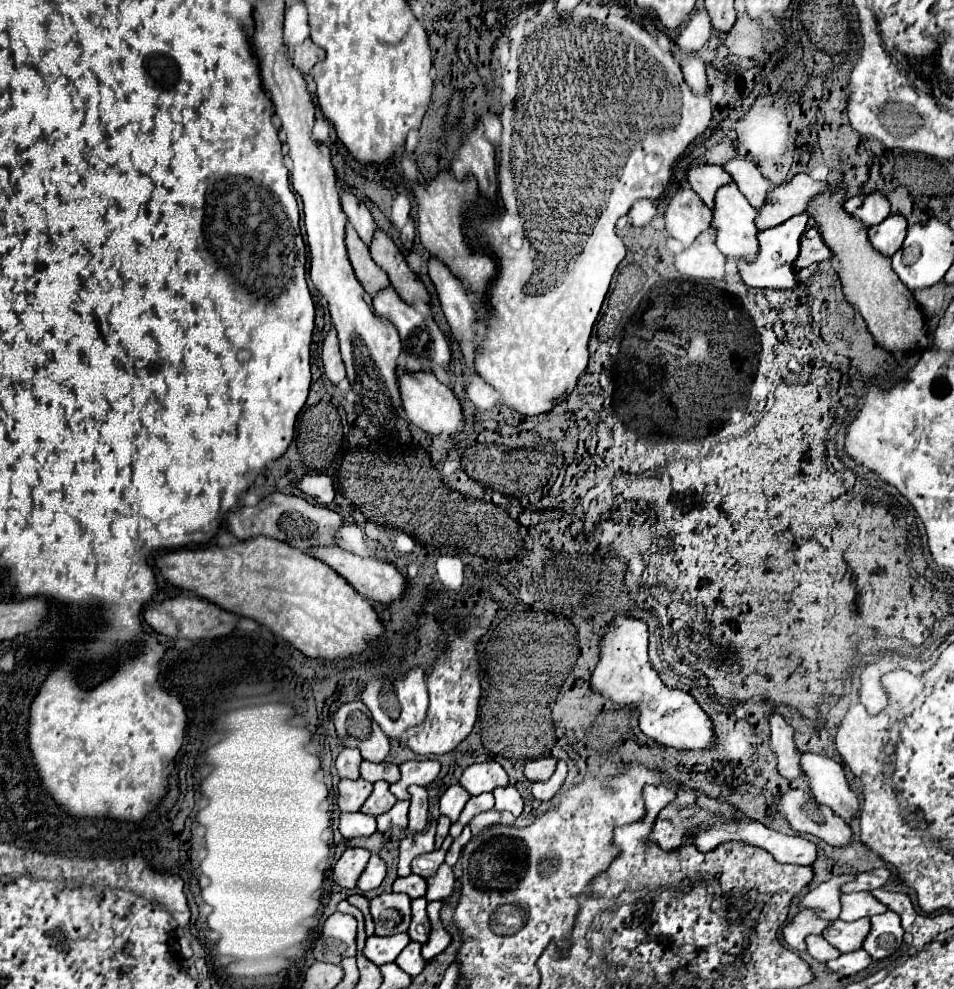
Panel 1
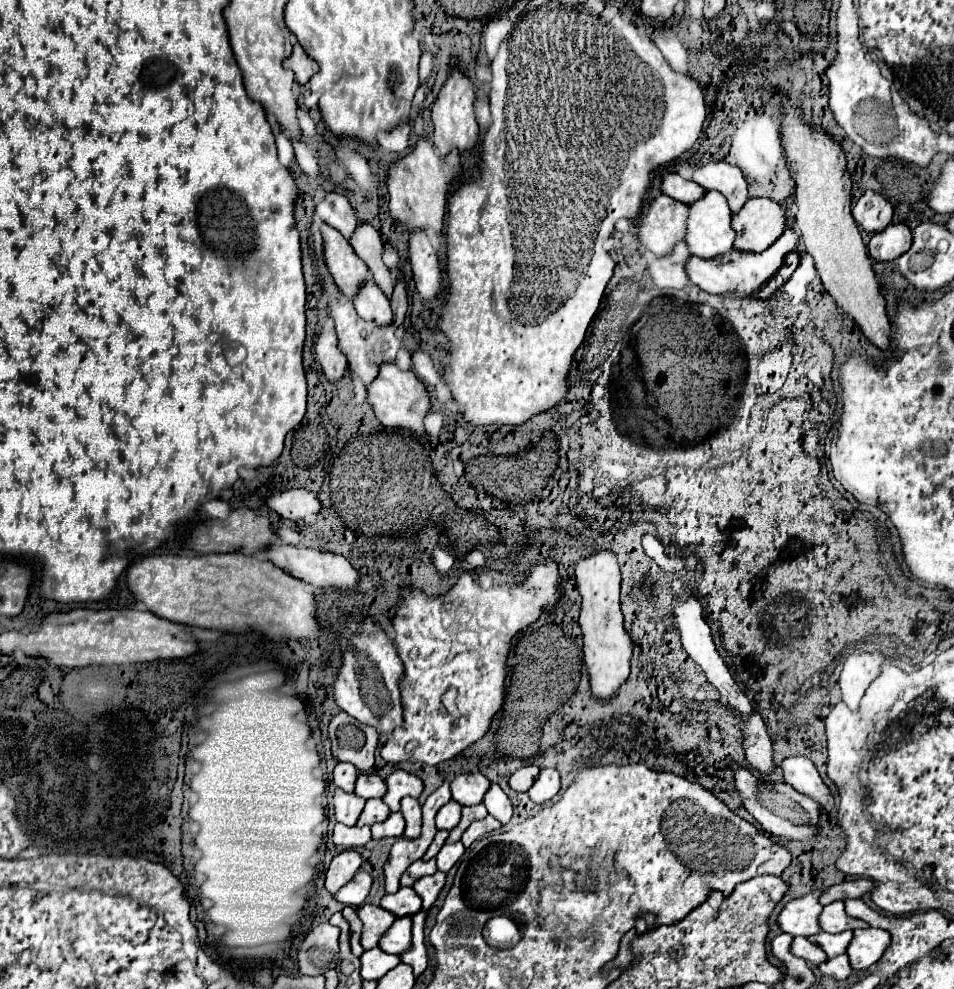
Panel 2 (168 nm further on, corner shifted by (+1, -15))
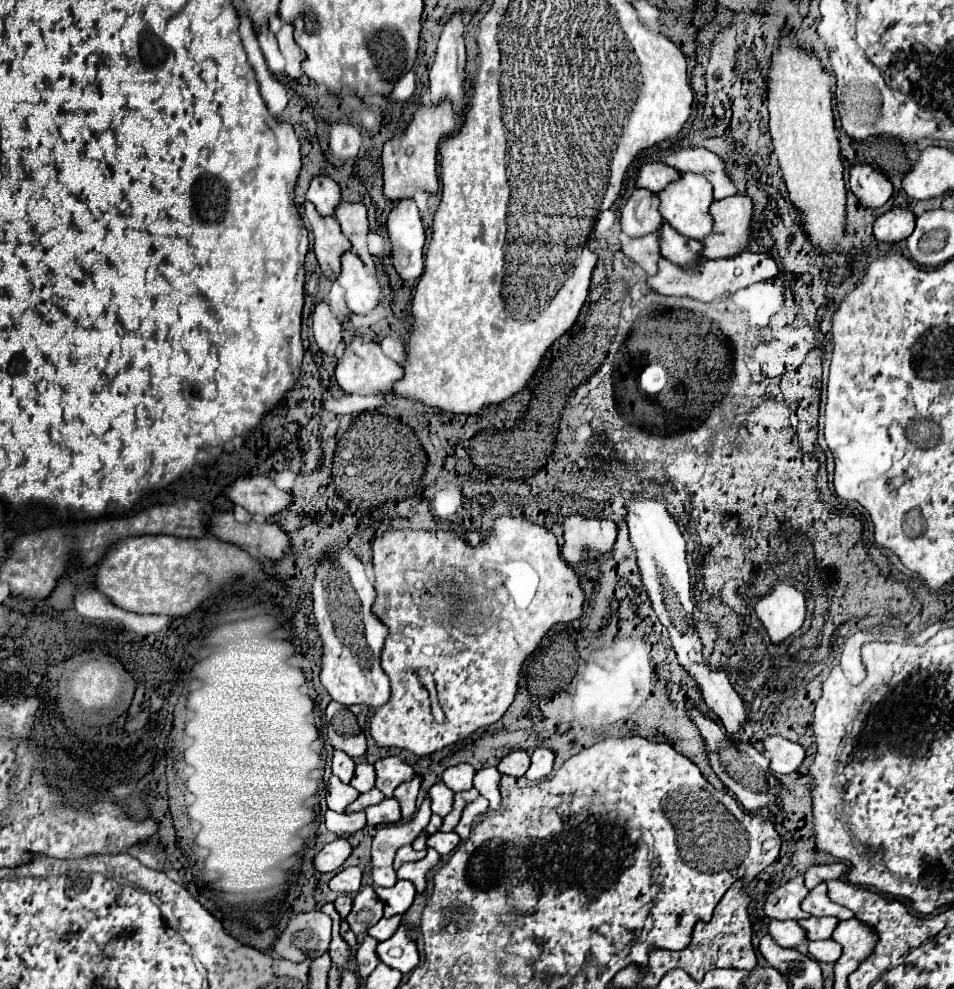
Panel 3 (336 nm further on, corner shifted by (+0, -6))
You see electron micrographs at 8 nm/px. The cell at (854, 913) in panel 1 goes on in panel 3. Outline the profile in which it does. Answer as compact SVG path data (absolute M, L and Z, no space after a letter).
M821 883L817 885L805 899L805 903L801 903L803 911L807 911L809 915L815 917L837 917L837 919L851 919L853 911L849 911L847 907L841 907L837 903L833 903L827 895L827 885Z

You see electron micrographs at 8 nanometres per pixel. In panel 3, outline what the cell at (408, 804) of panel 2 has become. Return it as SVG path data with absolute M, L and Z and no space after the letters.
M415 777L413 781L407 781L403 785L399 785L395 789L395 799L399 801L401 805L401 815L403 819L411 819L417 811L417 793L419 793L419 785L421 785L421 779Z

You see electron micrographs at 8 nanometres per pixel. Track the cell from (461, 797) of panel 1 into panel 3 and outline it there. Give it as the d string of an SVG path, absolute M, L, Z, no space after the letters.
M435 783L429 789L429 797L431 797L431 809L435 815L439 817L449 815L449 811L453 809L453 797L455 797L455 793L449 787L445 787L443 783Z

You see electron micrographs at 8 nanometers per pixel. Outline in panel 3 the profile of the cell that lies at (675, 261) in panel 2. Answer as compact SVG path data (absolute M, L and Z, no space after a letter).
M657 233L645 235L641 239L625 239L623 241L623 253L629 255L635 263L639 263L647 275L657 275L657 261L661 259L661 247Z

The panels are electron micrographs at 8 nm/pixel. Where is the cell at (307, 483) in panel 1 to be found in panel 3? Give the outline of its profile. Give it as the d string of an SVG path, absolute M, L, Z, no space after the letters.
M241 477L237 479L231 489L227 491L227 497L235 505L245 507L253 515L275 515L283 509L287 509L293 503L293 493L279 489L269 477Z

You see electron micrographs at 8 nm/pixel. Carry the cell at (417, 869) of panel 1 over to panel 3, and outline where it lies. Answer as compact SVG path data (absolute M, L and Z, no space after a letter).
M405 845L405 847L401 847L399 851L397 851L397 855L395 855L395 869L399 869L403 863L409 863L409 861L419 861L419 859L423 859L427 853L425 851L415 851L411 845Z

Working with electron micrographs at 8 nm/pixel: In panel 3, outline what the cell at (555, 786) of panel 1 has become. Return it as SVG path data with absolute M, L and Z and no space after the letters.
M543 747L535 749L535 751L531 753L531 767L527 769L525 777L527 777L531 783L537 783L537 781L547 779L547 777L551 775L551 771L553 771L553 761L555 761L553 751L543 749Z

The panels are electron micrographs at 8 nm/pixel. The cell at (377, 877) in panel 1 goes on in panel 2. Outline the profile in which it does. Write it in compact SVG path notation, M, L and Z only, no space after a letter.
M358 872L344 888L340 888L338 894L334 894L334 898L346 906L360 906L364 904L368 892L372 886L372 876L366 872Z

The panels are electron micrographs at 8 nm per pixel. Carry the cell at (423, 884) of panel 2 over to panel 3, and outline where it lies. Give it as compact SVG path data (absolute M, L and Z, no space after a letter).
M429 849L425 859L415 861L415 863L403 863L401 869L397 871L397 877L399 879L409 879L415 885L417 893L423 893L425 885L427 885L427 873L439 863L439 859L441 859L439 853L433 851L433 849Z

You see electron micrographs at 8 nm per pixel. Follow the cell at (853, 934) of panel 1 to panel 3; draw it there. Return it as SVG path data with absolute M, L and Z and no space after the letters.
M807 917L807 919L801 919L799 925L807 931L807 937L811 941L831 939L835 927L839 925L839 919L835 919L835 917Z

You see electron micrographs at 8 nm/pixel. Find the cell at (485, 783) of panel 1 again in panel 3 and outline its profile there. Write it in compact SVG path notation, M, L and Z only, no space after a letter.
M461 763L461 765L455 765L455 767L449 767L445 773L443 773L443 783L459 793L459 791L469 791L473 787L473 777L475 777L477 769L473 765L467 765L467 763Z

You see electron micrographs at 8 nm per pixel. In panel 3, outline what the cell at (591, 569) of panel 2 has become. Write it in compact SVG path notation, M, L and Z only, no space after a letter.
M569 517L563 523L563 557L571 565L601 559L607 555L617 539L617 527L609 519Z

